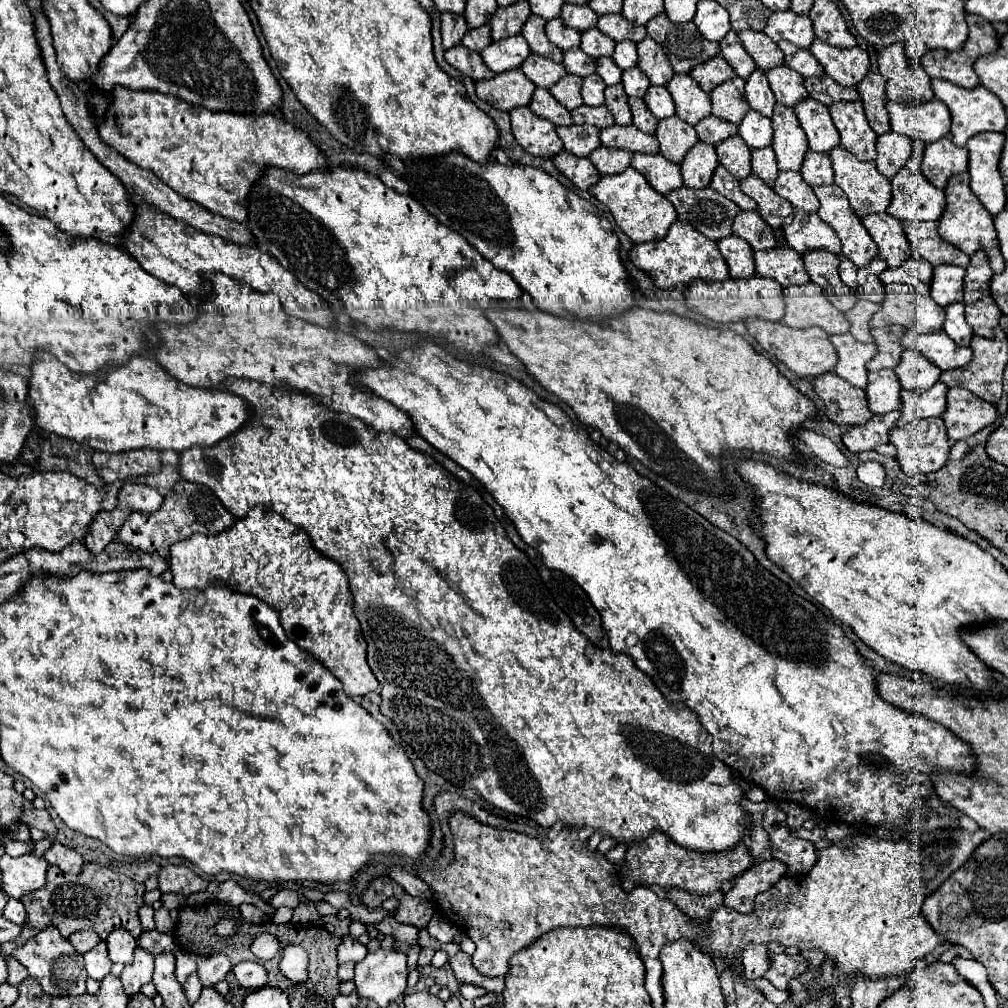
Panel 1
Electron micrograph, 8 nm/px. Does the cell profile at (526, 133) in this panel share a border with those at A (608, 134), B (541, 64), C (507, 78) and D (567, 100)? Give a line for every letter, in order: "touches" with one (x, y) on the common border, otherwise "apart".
A: apart
B: apart
C: touches (517, 107)
D: apart

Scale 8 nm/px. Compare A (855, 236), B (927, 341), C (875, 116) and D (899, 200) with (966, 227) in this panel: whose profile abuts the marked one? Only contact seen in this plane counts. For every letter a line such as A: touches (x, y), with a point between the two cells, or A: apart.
A: apart
B: apart
C: apart
D: touches (944, 204)

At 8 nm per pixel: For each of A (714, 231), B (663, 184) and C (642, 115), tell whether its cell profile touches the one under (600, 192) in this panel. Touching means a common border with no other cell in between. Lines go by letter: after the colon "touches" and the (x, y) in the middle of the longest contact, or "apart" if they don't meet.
A: touches (673, 205)
B: touches (647, 180)
C: apart

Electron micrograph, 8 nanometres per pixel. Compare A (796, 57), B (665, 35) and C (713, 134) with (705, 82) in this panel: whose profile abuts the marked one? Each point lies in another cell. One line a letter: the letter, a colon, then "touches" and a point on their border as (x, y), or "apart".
A: apart
B: touches (703, 62)
C: apart

